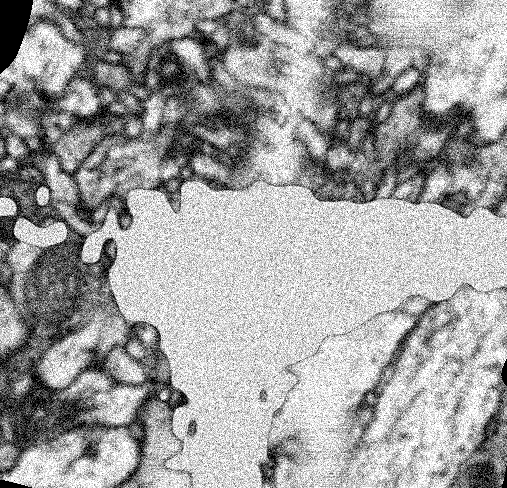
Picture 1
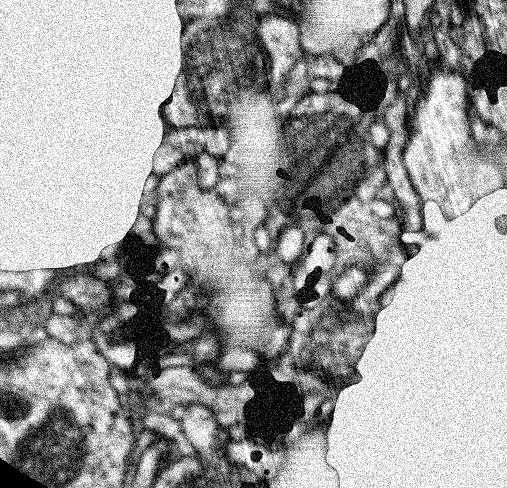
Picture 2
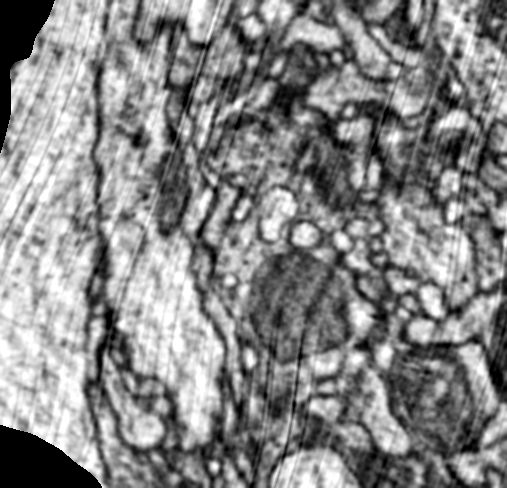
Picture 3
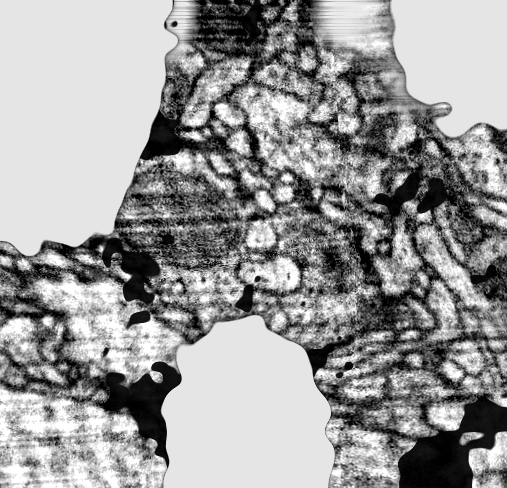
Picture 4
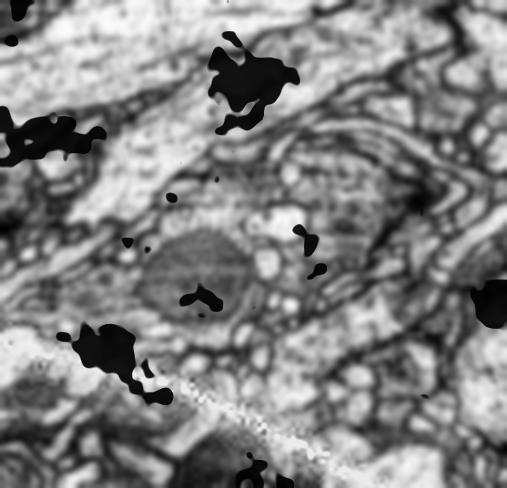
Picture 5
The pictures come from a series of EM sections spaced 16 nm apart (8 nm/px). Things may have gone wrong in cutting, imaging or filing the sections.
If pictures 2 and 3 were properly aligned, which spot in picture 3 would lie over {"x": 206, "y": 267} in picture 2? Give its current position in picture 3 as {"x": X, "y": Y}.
{"x": 413, "y": 211}

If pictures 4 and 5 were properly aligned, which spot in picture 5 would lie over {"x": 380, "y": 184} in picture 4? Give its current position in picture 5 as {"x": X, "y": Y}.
{"x": 390, "y": 307}

